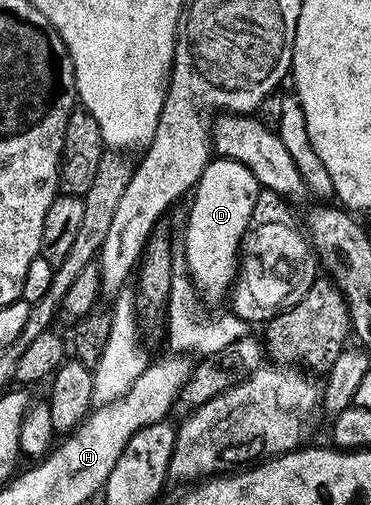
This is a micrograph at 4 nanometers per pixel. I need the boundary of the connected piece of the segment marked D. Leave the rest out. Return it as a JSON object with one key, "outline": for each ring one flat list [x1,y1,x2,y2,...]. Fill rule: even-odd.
{"outline":[[224,159,210,160,209,166,203,171,203,175,197,180,192,190,193,210,189,213,189,230,185,233,185,249,191,254,185,259,191,280,199,290,200,296,206,302,221,301,226,299,231,286,235,281,235,270,239,265,239,250,242,248,242,240,251,228,252,211,255,209,256,197,263,190,255,179,255,175,243,163,226,161]]}

